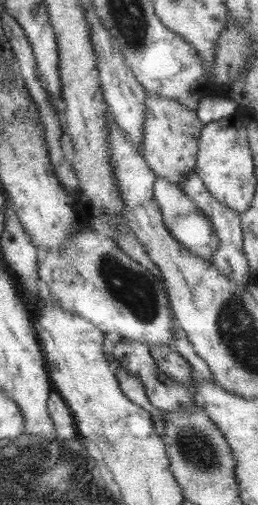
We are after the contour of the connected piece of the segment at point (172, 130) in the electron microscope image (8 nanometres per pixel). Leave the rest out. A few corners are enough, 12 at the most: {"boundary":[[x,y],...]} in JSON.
{"boundary":[[148,91],[141,154],[158,178],[195,173],[205,124]]}

